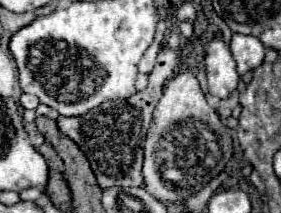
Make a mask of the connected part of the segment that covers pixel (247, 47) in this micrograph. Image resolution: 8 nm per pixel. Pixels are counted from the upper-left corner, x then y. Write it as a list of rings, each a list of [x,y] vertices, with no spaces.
[[[233,34],[231,52],[233,52],[233,58],[237,62],[237,72],[241,76],[259,68],[263,64],[263,58],[265,58],[265,46],[255,36]]]

